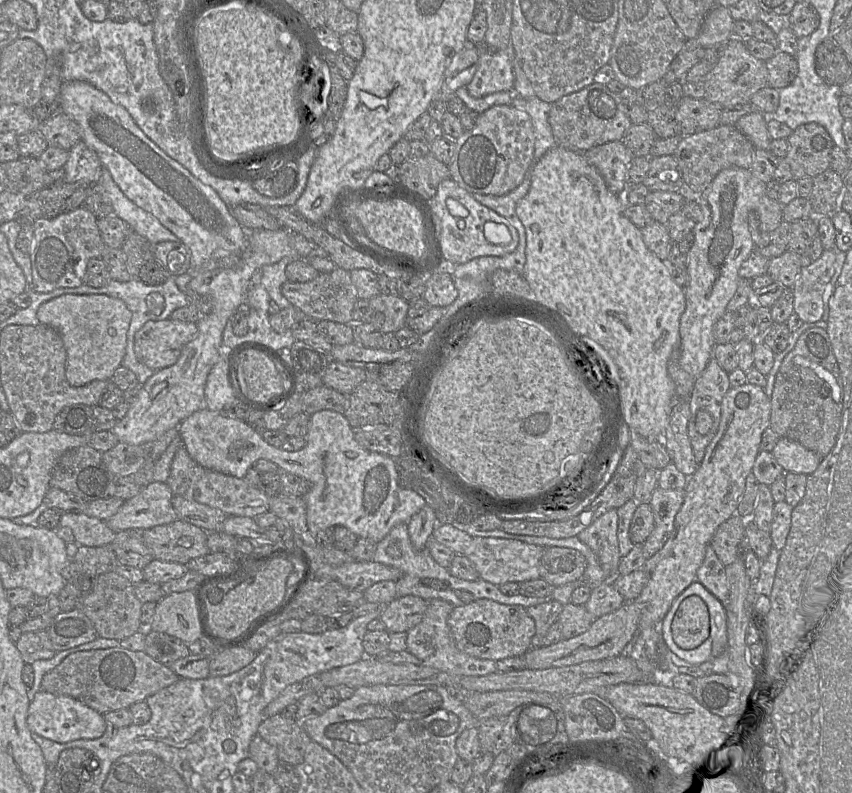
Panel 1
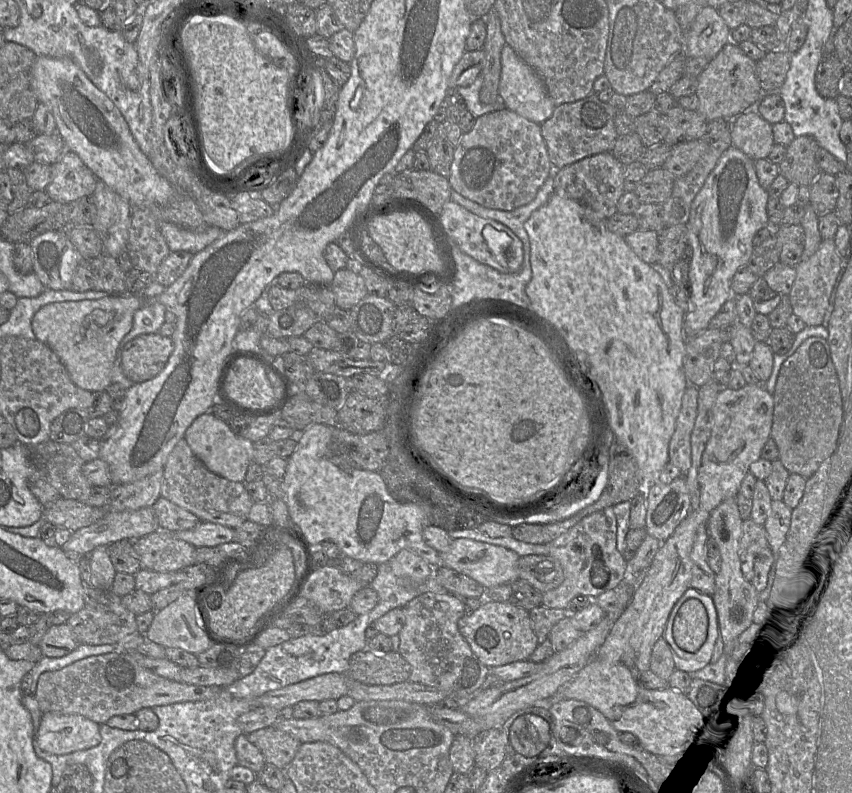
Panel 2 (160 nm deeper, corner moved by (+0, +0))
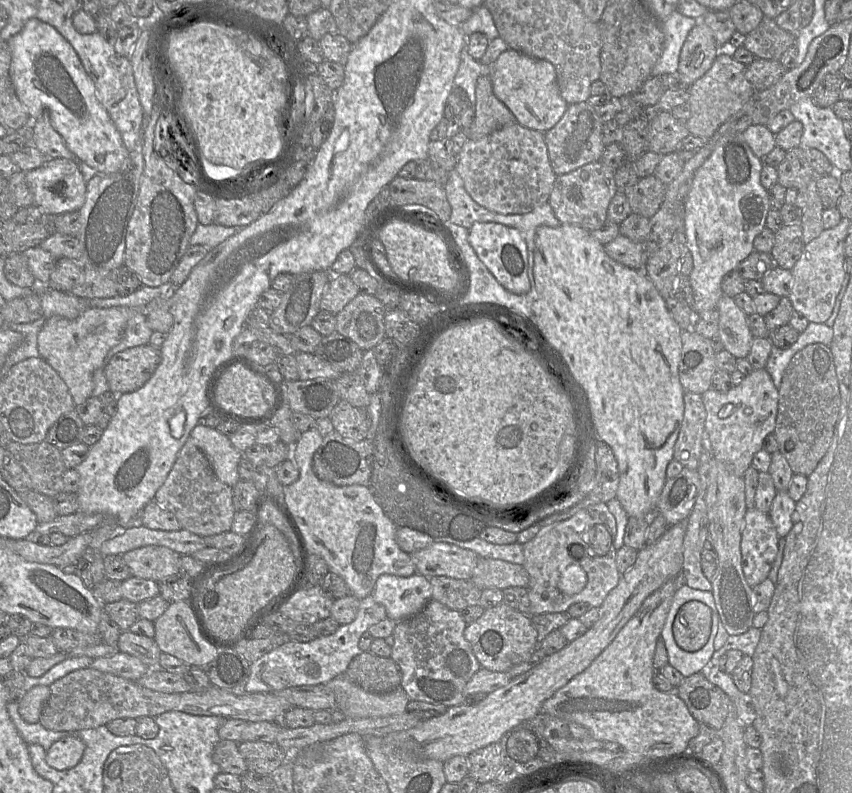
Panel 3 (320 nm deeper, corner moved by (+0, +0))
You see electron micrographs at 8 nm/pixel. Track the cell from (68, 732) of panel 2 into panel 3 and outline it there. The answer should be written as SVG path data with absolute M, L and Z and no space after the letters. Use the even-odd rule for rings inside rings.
M75 735L65 736L55 741L46 751L47 764L56 770L75 767L85 750L83 741Z

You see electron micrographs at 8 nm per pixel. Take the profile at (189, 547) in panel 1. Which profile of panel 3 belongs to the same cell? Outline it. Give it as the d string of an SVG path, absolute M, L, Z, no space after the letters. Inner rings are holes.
M161 545L139 547L122 554L132 576L156 582L179 572L180 554Z

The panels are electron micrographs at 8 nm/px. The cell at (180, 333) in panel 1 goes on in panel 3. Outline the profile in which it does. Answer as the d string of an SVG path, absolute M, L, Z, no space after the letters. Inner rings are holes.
M150 344L128 348L103 365L109 391L120 395L140 389L161 362L160 349Z

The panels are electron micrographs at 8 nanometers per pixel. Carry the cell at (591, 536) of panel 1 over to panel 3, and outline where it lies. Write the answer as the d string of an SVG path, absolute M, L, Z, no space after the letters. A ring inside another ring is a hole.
M606 503L590 505L576 512L567 520L553 523L543 528L523 546L525 561L523 567L529 575L528 594L530 599L530 616L548 613L564 613L576 603L582 602L589 607L599 608L609 592L620 579L616 566L616 521ZM596 524L607 527L611 536L611 547L608 554L599 556L590 545L589 530ZM570 565L579 565L587 574L587 584L578 594L567 596L560 592L558 581L562 572Z

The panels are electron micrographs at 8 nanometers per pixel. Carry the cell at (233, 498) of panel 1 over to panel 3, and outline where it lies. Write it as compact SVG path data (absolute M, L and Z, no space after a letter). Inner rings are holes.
M191 437L179 451L171 471L157 490L153 500L173 513L182 529L202 537L230 531L236 512L232 487L217 478L209 460L194 444Z

